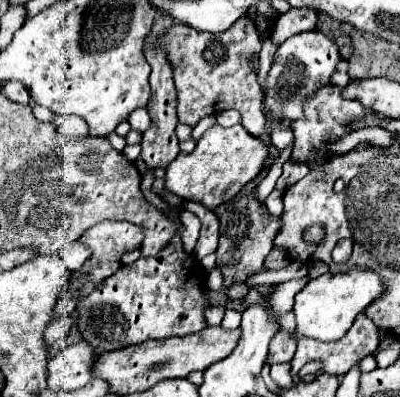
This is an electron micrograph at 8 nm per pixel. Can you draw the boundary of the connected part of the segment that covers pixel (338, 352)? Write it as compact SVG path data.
M358 314L358 322L352 324L352 328L346 332L344 338L336 340L336 342L320 342L320 340L314 340L314 338L298 338L298 350L294 354L294 358L290 360L290 374L296 376L300 372L300 368L312 360L316 362L322 362L322 370L328 372L328 374L346 374L360 358L368 356L370 352L376 350L380 342L380 334L378 334L378 326L364 314Z

